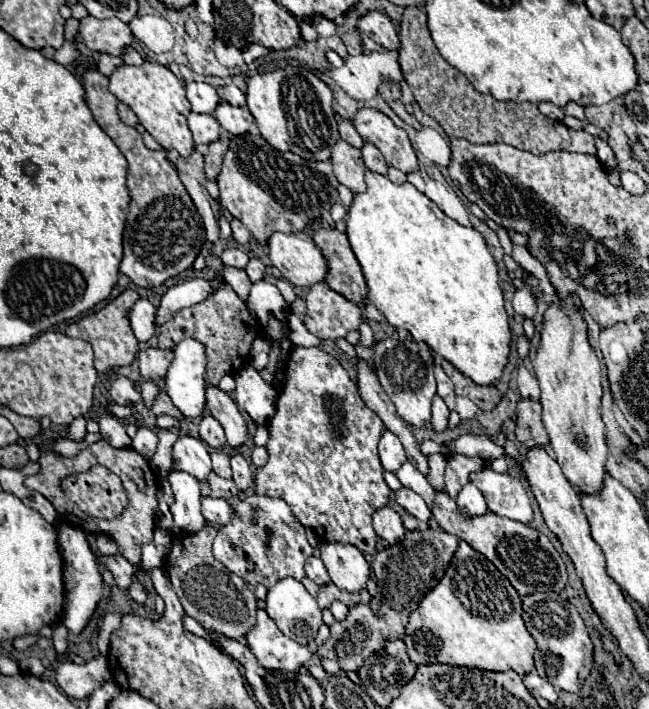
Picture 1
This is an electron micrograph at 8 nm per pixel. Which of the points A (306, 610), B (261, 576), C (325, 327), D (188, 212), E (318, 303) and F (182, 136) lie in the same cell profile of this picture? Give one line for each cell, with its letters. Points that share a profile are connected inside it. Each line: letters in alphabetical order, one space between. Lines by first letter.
A
B
C E
D
F

